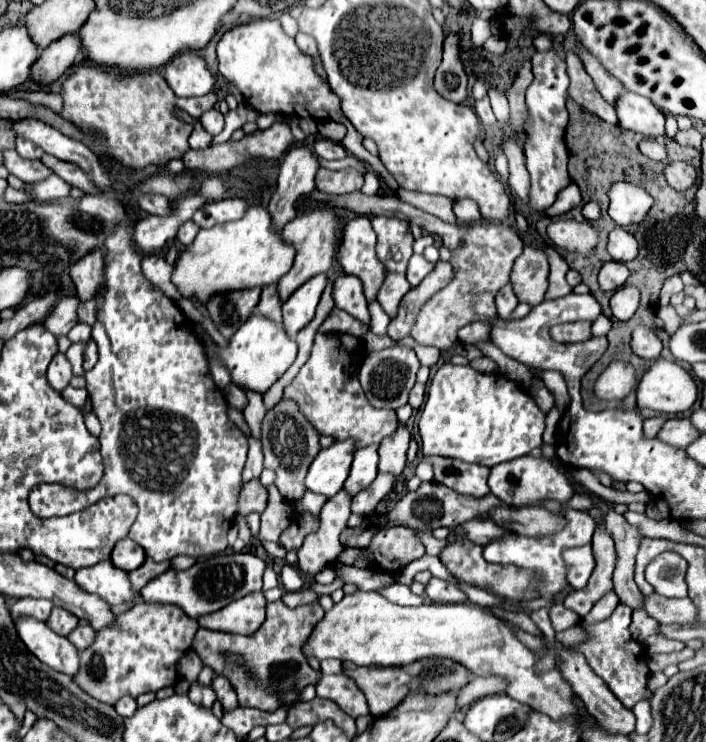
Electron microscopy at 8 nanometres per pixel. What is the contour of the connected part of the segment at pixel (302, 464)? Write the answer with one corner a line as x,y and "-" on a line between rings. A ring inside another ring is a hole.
280,400
276,406
266,410
266,416
262,420
262,428
260,428
260,442
264,448
264,468
270,468
276,472
276,488
280,490
280,494
284,496
286,502
294,504
304,496
304,478
306,472
312,464
312,460
316,458
316,454
320,452
320,434
316,432
316,428
306,420
306,416
300,412
298,404
294,400

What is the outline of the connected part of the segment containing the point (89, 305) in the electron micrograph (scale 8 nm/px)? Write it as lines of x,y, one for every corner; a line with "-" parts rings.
98,300
82,302
80,308
78,308
78,320
92,326
96,322
96,312
98,312

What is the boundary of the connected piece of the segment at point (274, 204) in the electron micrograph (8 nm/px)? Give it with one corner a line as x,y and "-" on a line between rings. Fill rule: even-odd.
306,146
292,148
286,158
280,164
278,184
272,194
272,202
268,206
272,228
280,232
292,218
296,218
294,204
308,192
312,192
314,186
314,174
320,168
318,158
314,152

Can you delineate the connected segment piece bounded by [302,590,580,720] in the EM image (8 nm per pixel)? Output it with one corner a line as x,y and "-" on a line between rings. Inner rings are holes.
362,592
344,596
338,604
334,604
324,618
314,626
308,640
302,644
302,652
306,658
326,660
348,660
358,666
398,666
398,664
410,664
412,660
420,660
426,656
438,656
438,658
452,658
460,664
464,664
472,674
476,676
488,676
488,674
500,674
508,680
506,694
514,700
520,700
532,708
540,708
540,712
548,714
550,718
566,718
566,716
580,716
578,708
572,704
572,688
570,684
560,676
558,670
552,672
536,672
536,656
512,634
512,630
500,622
490,610
480,606
464,604
422,604
416,608
404,608
398,604
388,602
384,596
376,592

